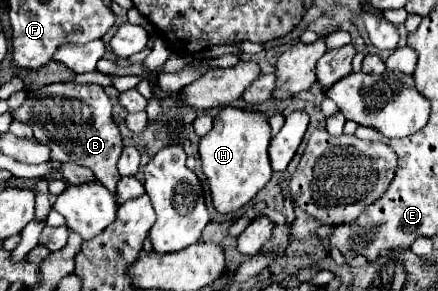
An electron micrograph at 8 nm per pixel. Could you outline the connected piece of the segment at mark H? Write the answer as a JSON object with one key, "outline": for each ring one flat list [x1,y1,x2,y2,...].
{"outline":[[222,108,214,118,214,128,200,138,198,152,202,172,210,186,212,204,220,214,230,214,248,204,270,180,272,166,268,158,270,126,260,112,240,108]]}

